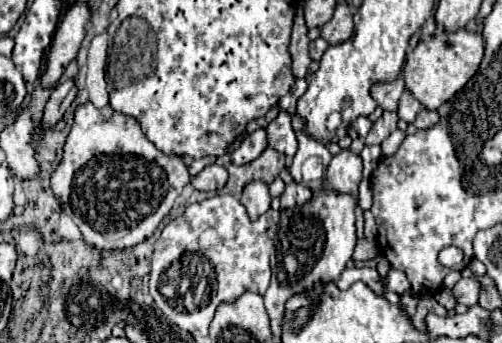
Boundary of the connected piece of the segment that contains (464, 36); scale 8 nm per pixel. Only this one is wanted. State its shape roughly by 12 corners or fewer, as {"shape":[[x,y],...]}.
{"shape":[[439,28],[407,56],[405,86],[437,110],[473,78],[483,34]]}

